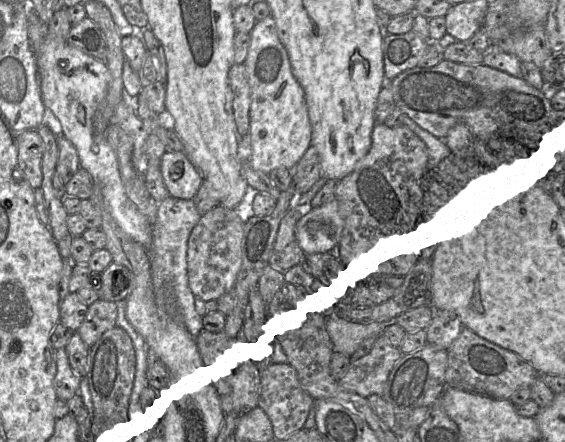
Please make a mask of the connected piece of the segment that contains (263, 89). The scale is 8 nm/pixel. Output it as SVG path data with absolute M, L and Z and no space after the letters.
M274 18L257 21L250 33L250 46L244 62L250 86L250 164L269 174L275 169L293 171L311 146L312 129L305 94L292 74L290 60L281 43Z

